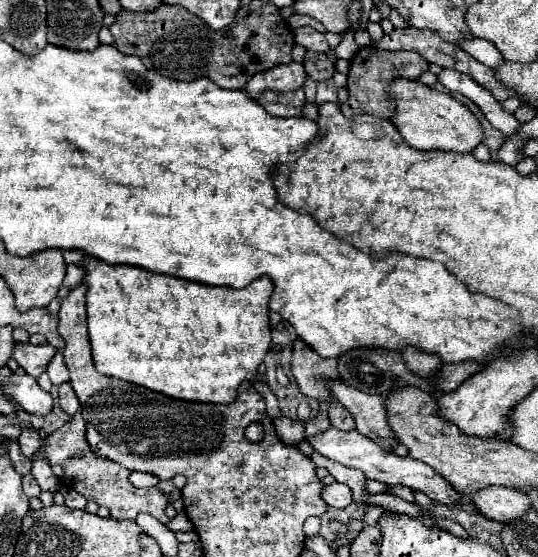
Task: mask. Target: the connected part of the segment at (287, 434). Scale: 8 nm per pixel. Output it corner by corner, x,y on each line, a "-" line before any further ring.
280,416
274,420
274,428
278,438
288,446
296,446
304,440
304,422
294,422
286,416

